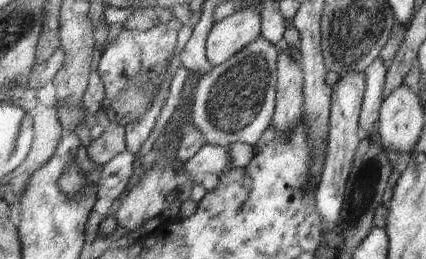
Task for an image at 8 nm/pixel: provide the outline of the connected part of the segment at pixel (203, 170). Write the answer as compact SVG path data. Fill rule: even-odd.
M204 145L198 154L185 163L184 172L187 177L199 180L208 173L220 175L224 169L229 168L231 158L228 147Z

